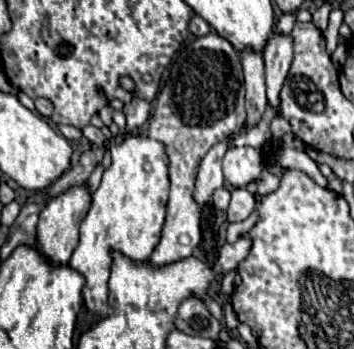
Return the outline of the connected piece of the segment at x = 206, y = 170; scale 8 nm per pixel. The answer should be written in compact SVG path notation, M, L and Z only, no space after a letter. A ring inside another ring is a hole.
M231 134L227 136L223 142L217 142L201 160L199 166L199 174L197 174L197 182L195 182L195 202L199 206L205 206L207 200L211 198L211 194L217 188L223 188L223 172L221 172L221 160L223 154L227 152L229 144L237 138L239 134Z

